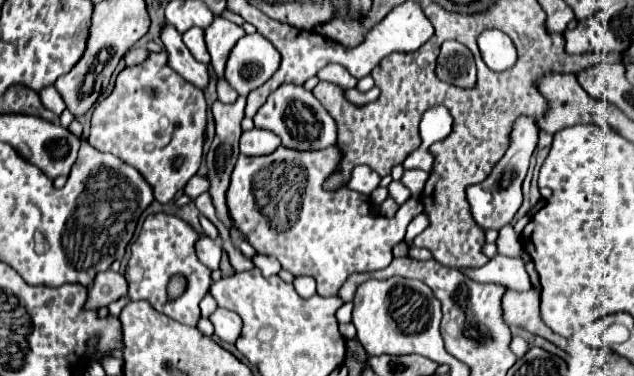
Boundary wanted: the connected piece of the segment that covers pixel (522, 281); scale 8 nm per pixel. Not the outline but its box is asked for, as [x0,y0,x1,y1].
[461,255,532,291]

